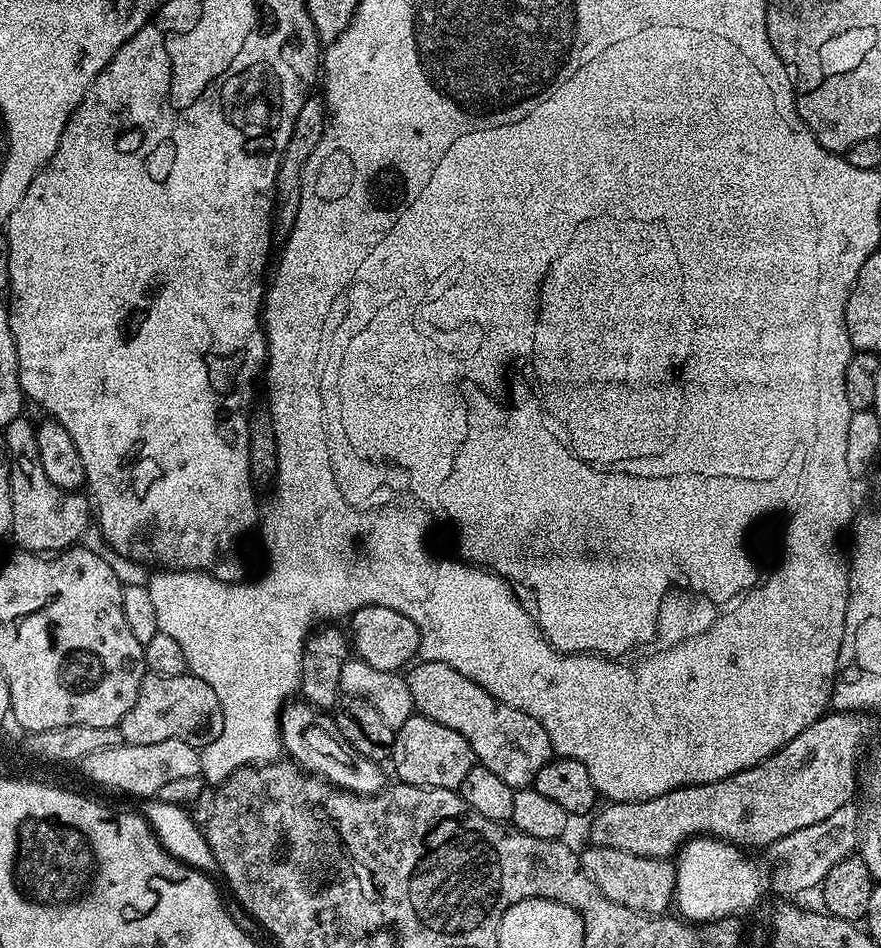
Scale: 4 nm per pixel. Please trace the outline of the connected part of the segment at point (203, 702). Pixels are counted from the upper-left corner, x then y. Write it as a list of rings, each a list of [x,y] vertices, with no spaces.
[[[185,674],[174,678],[145,675],[134,706],[119,720],[120,739],[125,744],[150,746],[163,740],[187,740],[203,746],[222,734],[222,706],[218,694],[202,678]]]

